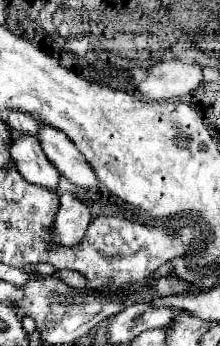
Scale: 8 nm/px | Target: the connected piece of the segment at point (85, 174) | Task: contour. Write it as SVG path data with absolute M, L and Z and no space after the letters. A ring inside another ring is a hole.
M41 125L39 143L45 149L45 155L49 157L49 161L57 167L57 171L63 177L71 179L71 183L75 183L77 187L87 189L87 191L101 189L101 183L97 181L91 165L77 151L77 147L69 141L69 137L65 137L65 133L61 133L59 129L53 129L49 125Z

